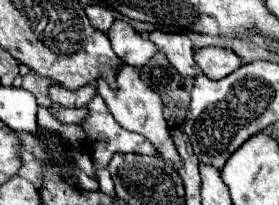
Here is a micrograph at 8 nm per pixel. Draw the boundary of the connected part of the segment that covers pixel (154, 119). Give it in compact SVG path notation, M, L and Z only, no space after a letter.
M122 64L120 66L120 72L116 74L116 84L118 88L110 88L102 78L96 80L96 86L98 86L98 94L104 98L108 110L112 112L112 116L116 118L116 122L130 130L130 132L138 132L138 134L144 134L162 154L162 158L166 160L166 164L170 164L172 168L180 168L182 166L182 160L176 152L176 146L170 138L170 128L164 120L164 114L162 114L162 100L156 92L152 92L142 80L140 80L140 74L136 68L128 66L128 64Z

